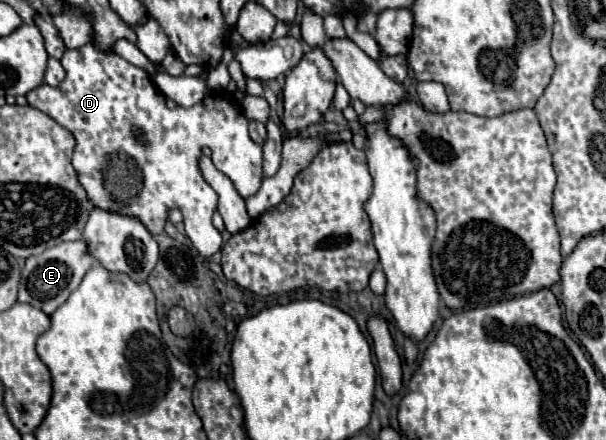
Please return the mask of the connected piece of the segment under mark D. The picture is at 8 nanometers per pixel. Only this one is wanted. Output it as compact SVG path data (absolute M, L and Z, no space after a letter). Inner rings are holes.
M94 41L86 43L84 47L78 47L78 49L66 51L64 57L62 57L60 61L62 61L62 67L66 69L66 77L64 77L64 81L62 81L58 87L40 85L40 87L32 89L32 91L26 95L26 99L28 99L28 105L32 105L32 107L44 111L48 117L52 117L56 123L60 123L62 127L66 127L66 129L76 137L76 149L74 149L74 163L72 163L72 165L74 165L74 169L76 169L76 173L78 173L78 179L80 179L82 187L84 187L86 193L88 193L88 199L90 199L96 207L100 207L100 209L108 209L108 211L118 211L118 213L124 213L124 215L140 217L140 221L146 225L146 229L148 229L152 235L162 233L164 223L166 223L166 217L168 217L168 211L170 211L172 207L176 207L176 209L182 211L186 235L188 235L188 238L191 240L194 247L198 249L198 253L204 255L204 257L212 257L212 255L216 255L216 253L220 251L220 247L222 247L222 233L212 225L212 213L214 213L214 207L216 207L216 195L214 195L214 189L204 181L204 177L202 177L202 173L200 173L200 169L198 169L198 157L200 157L200 151L202 151L202 147L206 147L206 145L210 145L210 149L216 149L216 147L218 147L218 149L226 151L222 145L228 145L228 141L224 141L226 137L222 137L222 135L234 135L234 133L236 133L236 135L238 135L238 145L234 145L234 147L258 147L258 149L254 149L254 155L260 153L260 145L256 145L256 143L250 139L250 135L248 135L248 119L244 117L244 113L242 113L240 105L236 103L234 95L232 95L230 91L226 91L226 89L210 91L210 95L206 95L198 105L168 109L168 107L166 107L166 97L156 89L154 81L150 81L150 75L148 75L142 67L130 65L126 59L118 57L114 51L102 51L102 49L98 49L98 45L96 45ZM134 125L140 127L140 129L144 131L144 139L148 141L146 145L144 145L144 143L138 143L138 141L134 139L134 135L130 133L130 127L134 127Z

